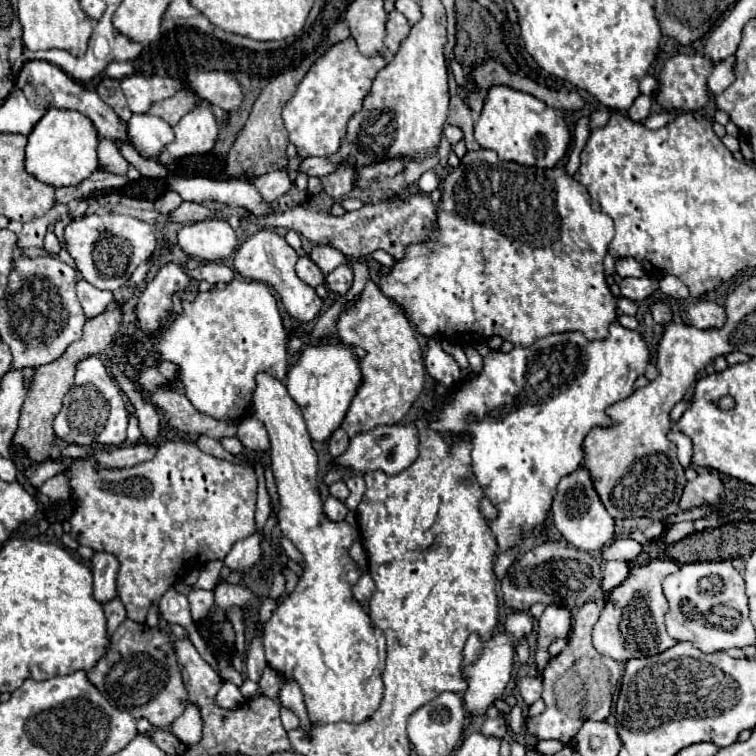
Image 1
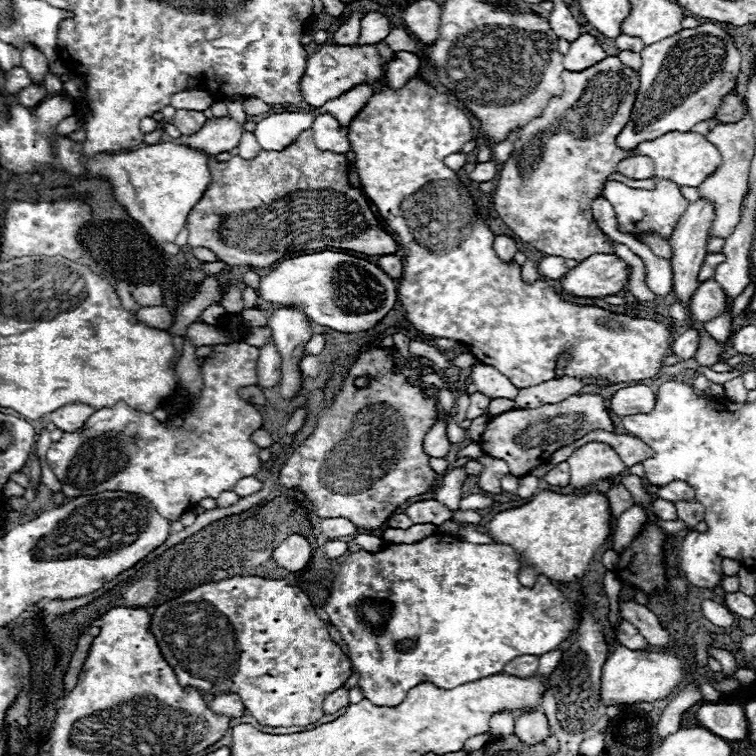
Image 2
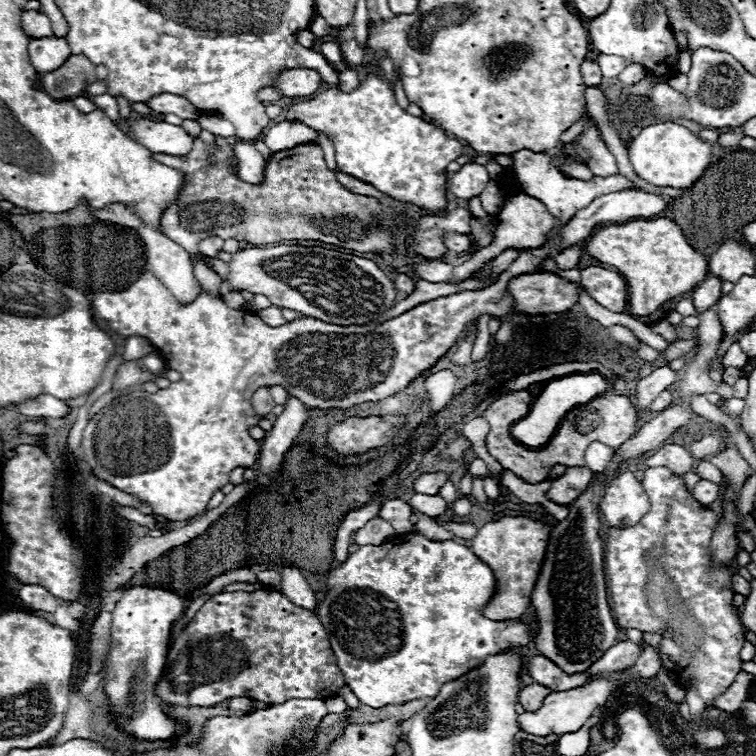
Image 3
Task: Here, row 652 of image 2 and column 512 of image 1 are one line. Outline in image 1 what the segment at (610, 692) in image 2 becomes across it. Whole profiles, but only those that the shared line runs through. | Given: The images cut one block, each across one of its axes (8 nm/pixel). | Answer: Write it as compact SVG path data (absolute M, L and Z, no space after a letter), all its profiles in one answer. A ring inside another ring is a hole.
M516 610L506 616L502 628L496 634L492 634L488 640L478 634L470 634L470 638L466 640L466 646L464 646L464 662L462 662L462 678L468 682L468 688L462 696L462 700L464 700L464 708L470 716L486 714L488 708L494 706L494 702L498 698L502 698L502 694L512 678L516 644L520 640L528 640L528 636L532 632L534 632L534 618L530 616L530 612Z

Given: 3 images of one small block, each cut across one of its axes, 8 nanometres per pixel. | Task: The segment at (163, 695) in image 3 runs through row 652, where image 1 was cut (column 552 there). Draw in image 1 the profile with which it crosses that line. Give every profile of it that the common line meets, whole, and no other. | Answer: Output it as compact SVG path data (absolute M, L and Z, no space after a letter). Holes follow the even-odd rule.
M478 150L478 152L468 152L460 166L446 176L444 186L442 186L442 198L438 204L438 230L432 232L432 238L424 244L410 244L406 248L406 256L404 260L396 262L392 272L380 278L380 290L396 300L406 316L414 322L416 330L430 338L450 338L456 340L454 344L472 344L472 342L484 342L490 336L502 336L504 340L516 344L516 346L532 346L538 338L556 334L556 332L582 332L588 340L604 340L608 336L608 326L616 320L616 298L612 296L608 284L606 284L606 276L604 276L604 268L602 268L602 260L606 256L608 244L614 238L614 224L610 224L610 216L606 216L596 202L592 202L592 198L588 196L586 188L576 182L572 176L566 174L566 170L562 166L552 168L552 178L546 172L544 178L544 170L536 168L536 166L522 166L516 162L502 162L494 150Z

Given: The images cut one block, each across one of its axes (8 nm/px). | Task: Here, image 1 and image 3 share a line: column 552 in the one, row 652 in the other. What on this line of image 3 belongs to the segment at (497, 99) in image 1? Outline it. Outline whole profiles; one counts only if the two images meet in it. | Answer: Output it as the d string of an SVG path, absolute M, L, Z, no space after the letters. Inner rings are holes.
M134 586L124 592L112 610L112 642L108 652L110 668L106 670L108 680L104 690L118 726L140 740L172 740L174 736L180 736L180 724L160 710L162 702L156 698L154 686L166 664L170 628L174 620L182 616L182 608L184 600L174 592L152 586Z

